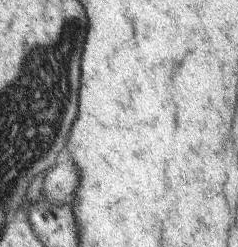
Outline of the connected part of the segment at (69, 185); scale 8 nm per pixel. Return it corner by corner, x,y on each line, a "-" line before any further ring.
64,150
62,156
60,156
60,162
50,170
48,178
44,180
43,194
50,205
64,206
74,196
74,190
76,190
78,182
80,182
78,168
70,160
68,150

